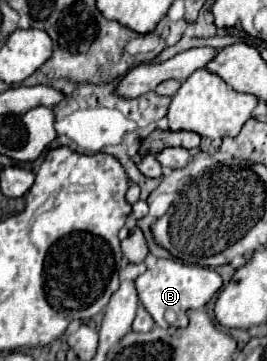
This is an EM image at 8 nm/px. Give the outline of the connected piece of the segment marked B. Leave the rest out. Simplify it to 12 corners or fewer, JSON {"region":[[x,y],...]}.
{"region":[[159,258],[137,278],[161,328],[185,328],[223,278],[213,268]]}

